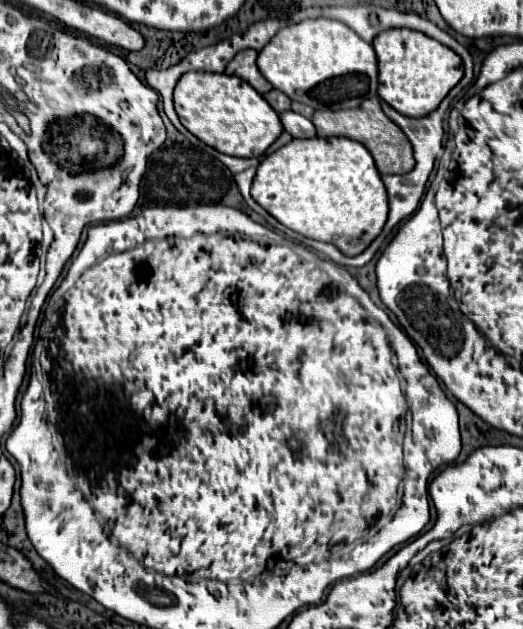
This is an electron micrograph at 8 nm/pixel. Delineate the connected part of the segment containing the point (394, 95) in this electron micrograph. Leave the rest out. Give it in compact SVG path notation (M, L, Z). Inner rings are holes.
M385 29L373 39L373 49L377 53L379 69L377 95L395 111L409 117L429 115L429 111L441 103L463 75L459 55L425 33L411 29Z

